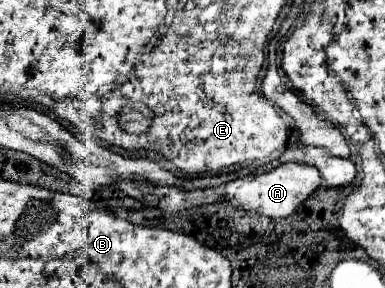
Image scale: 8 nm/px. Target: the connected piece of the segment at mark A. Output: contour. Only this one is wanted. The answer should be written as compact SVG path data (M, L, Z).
M282 164L270 172L258 174L258 176L244 176L238 178L236 182L230 182L224 186L224 196L228 200L228 194L232 196L230 200L244 210L268 216L268 218L286 218L294 214L314 190L322 186L322 178L314 166L308 164Z

